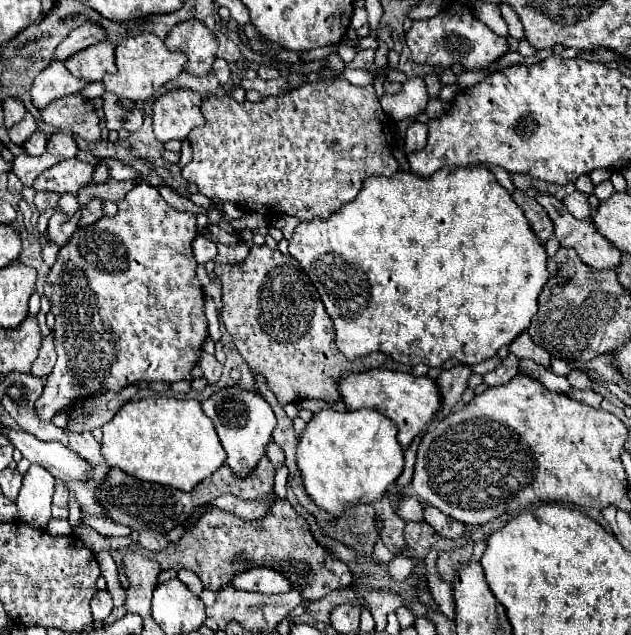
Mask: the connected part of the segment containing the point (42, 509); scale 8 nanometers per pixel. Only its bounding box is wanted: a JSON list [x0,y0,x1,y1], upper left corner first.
[17,465,53,529]

